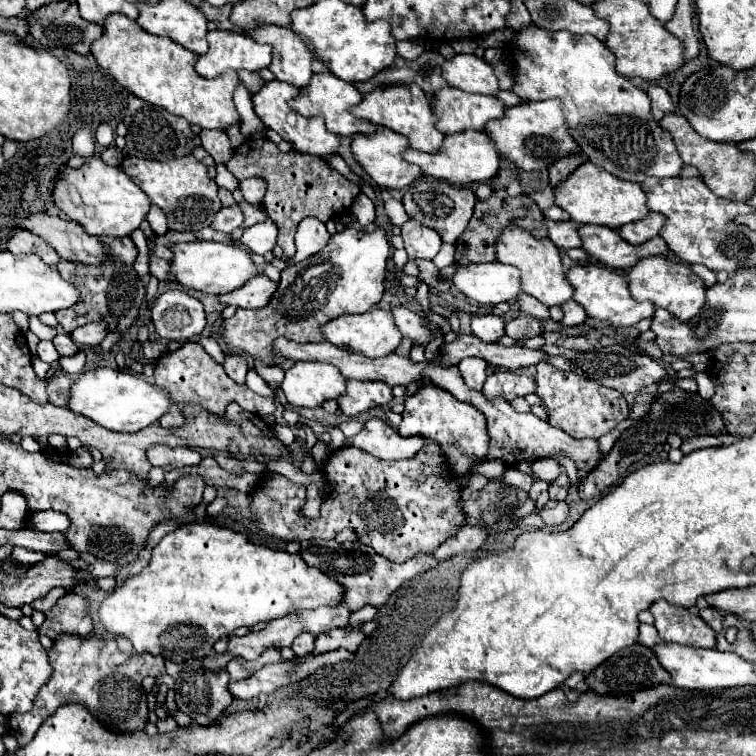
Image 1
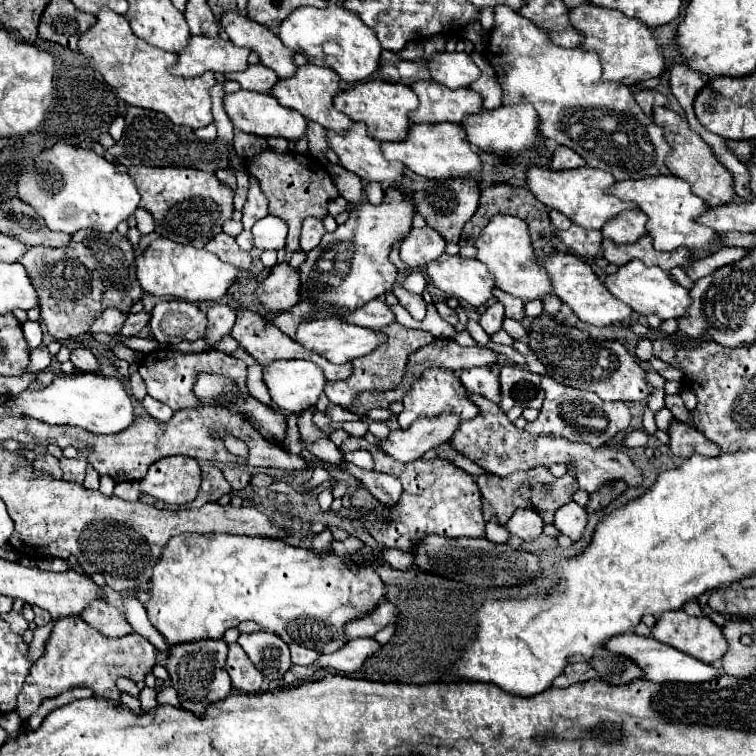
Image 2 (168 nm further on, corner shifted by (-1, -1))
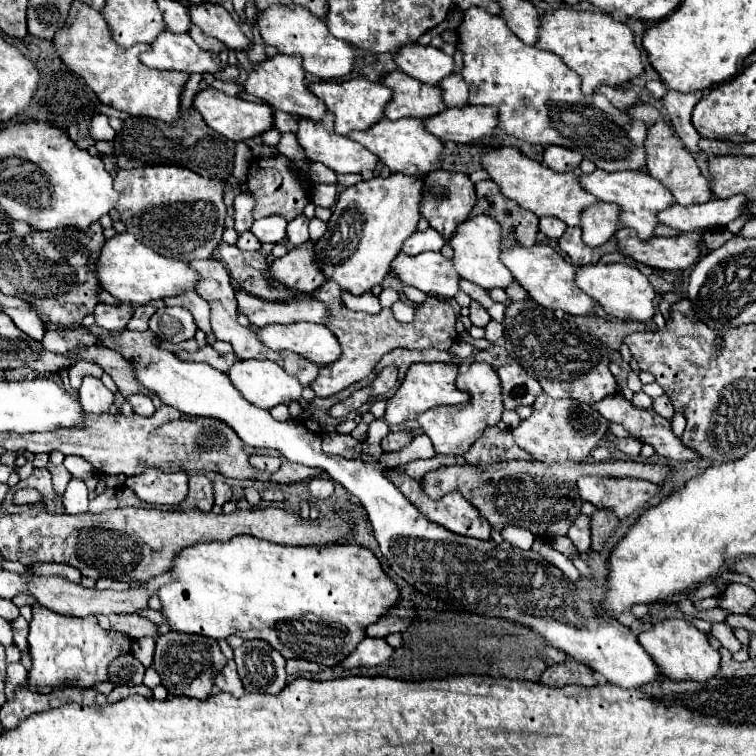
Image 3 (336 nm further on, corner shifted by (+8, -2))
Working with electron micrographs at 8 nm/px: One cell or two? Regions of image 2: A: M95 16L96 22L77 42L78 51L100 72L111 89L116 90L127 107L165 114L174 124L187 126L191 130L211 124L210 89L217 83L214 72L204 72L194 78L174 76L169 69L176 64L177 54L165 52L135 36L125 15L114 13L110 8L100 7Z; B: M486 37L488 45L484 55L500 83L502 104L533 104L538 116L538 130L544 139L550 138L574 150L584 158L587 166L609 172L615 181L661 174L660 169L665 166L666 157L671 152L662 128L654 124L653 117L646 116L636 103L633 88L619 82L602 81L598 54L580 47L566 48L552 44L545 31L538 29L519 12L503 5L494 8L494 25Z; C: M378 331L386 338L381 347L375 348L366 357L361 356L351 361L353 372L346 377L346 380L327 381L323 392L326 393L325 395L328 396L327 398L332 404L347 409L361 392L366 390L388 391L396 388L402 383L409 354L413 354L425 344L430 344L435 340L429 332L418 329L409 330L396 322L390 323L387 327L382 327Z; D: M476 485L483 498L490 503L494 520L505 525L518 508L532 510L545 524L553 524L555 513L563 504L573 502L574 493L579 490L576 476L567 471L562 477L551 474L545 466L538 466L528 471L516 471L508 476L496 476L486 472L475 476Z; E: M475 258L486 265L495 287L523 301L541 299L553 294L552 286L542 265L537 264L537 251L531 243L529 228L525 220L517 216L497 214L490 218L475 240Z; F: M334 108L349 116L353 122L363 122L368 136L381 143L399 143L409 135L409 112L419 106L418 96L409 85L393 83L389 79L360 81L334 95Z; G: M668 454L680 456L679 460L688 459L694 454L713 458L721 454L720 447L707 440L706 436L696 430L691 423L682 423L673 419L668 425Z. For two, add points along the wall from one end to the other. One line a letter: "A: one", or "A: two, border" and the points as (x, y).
A: one
B: one
C: one
D: one
E: one
F: one
G: one

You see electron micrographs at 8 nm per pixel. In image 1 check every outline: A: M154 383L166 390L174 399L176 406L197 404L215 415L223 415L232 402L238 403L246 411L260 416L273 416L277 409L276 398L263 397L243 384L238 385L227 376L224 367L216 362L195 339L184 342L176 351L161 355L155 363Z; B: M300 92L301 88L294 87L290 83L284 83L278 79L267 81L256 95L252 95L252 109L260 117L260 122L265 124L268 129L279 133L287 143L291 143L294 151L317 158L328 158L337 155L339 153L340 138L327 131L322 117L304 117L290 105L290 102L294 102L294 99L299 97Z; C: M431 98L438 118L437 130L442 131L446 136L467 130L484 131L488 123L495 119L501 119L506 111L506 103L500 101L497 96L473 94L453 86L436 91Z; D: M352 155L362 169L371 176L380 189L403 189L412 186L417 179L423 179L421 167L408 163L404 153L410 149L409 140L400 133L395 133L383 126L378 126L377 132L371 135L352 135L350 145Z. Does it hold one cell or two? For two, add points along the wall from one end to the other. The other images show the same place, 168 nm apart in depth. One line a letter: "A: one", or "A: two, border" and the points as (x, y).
A: one
B: one
C: one
D: one

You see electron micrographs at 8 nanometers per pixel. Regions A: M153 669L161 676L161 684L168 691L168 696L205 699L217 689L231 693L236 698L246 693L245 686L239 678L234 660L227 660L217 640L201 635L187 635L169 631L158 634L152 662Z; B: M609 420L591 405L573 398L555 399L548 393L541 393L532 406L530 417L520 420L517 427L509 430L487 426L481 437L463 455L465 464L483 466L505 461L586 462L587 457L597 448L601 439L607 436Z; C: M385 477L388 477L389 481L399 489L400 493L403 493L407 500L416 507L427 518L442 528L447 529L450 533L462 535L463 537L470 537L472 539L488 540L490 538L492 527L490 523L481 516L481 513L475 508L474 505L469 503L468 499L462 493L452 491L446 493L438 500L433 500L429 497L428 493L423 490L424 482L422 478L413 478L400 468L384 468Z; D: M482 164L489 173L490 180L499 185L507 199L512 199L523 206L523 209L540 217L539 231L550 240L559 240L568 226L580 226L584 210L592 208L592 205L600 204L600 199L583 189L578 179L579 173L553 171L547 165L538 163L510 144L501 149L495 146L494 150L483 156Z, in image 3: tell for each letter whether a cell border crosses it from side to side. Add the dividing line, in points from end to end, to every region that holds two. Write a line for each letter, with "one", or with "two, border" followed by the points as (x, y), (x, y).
A: two, border (228, 660), (214, 676), (215, 688)
B: two, border (510, 430), (513, 439), (534, 459)
C: one
D: two, border (540, 217), (544, 215), (556, 216), (568, 225)

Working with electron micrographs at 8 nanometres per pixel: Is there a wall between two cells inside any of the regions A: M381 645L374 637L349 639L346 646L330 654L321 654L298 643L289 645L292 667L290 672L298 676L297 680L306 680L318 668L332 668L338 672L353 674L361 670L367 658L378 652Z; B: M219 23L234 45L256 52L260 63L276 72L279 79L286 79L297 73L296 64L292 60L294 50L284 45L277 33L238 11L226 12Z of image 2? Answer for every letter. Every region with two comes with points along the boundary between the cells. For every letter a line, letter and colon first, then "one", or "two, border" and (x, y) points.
A: two, border (319, 655), (314, 662), (306, 666), (292, 665)
B: one

